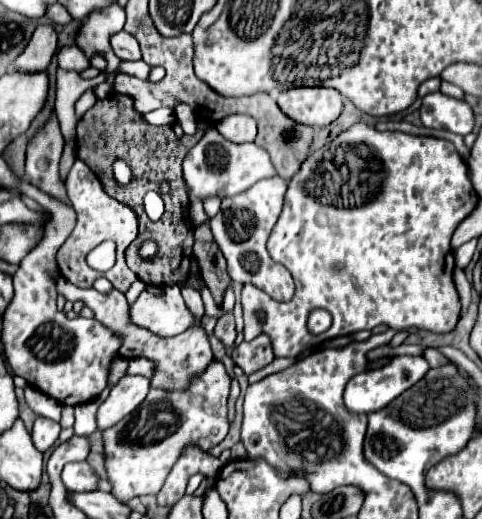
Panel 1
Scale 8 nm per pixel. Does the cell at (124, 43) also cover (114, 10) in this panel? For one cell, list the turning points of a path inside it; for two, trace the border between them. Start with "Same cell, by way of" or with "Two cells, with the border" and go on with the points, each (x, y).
Two cells, with the border (121, 61), (114, 54), (109, 39), (112, 37), (112, 34), (123, 29)

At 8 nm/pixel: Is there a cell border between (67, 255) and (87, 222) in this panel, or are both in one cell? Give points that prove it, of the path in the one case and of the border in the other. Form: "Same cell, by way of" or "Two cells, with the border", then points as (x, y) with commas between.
Same cell, by way of (72, 247), (87, 234)

